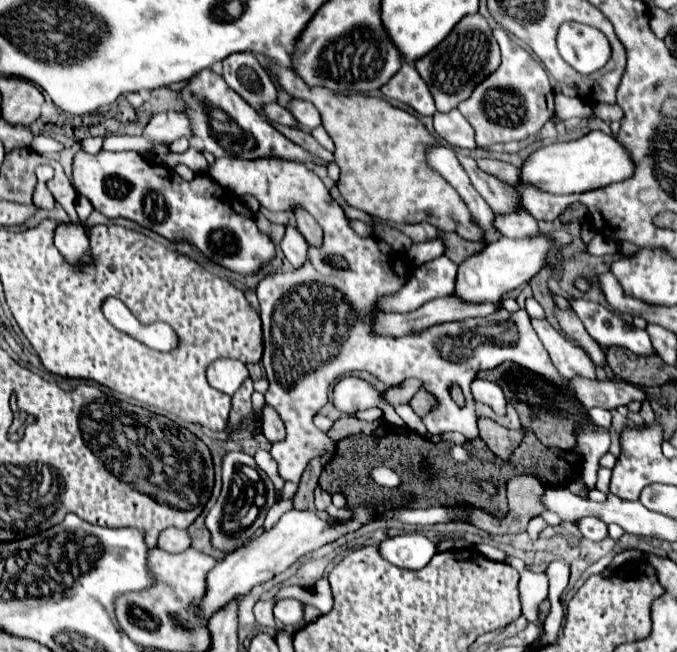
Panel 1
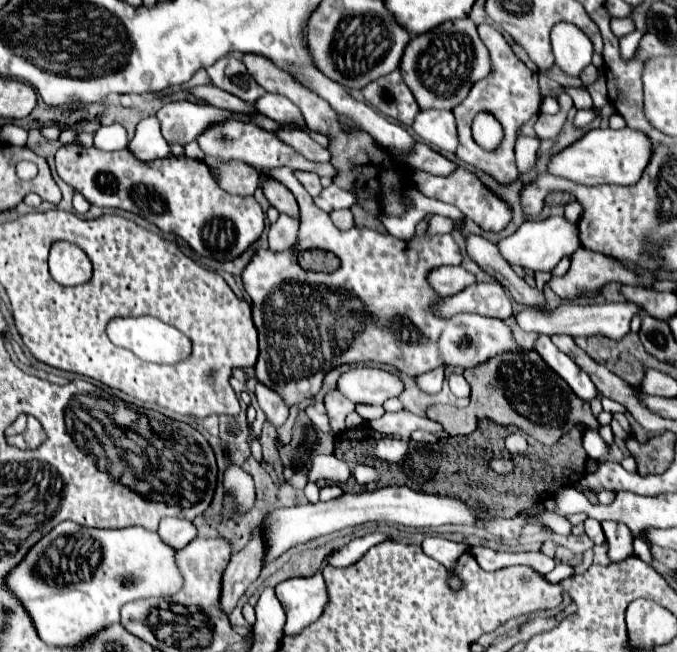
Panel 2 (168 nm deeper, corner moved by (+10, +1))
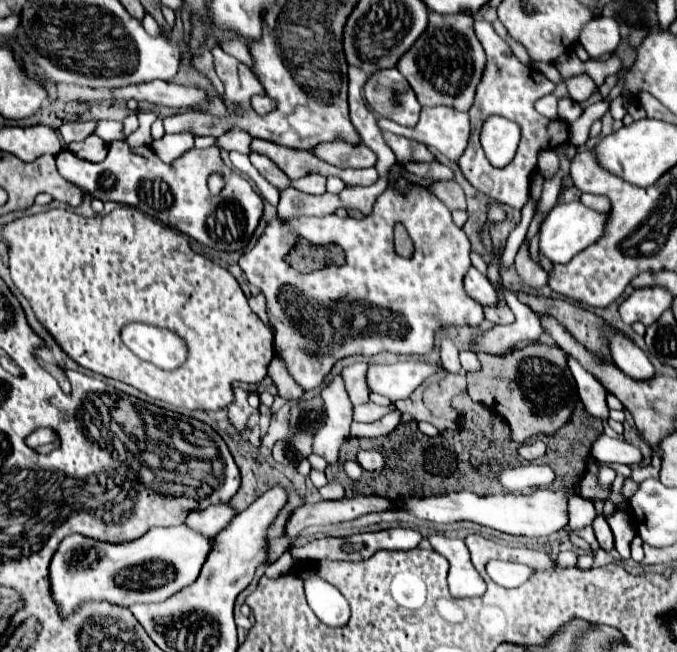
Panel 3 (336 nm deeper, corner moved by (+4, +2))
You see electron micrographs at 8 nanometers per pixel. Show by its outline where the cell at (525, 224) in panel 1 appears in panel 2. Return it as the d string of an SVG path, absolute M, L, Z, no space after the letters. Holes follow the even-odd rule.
M457 167L451 175L445 175L445 177L435 177L435 175L429 175L425 171L413 171L413 185L423 195L427 195L431 199L439 199L443 203L451 203L451 205L459 207L465 213L465 217L473 219L483 231L499 233L511 221L511 209L509 209L509 205L505 201L501 201L495 193L491 193L471 171L467 171L463 167Z

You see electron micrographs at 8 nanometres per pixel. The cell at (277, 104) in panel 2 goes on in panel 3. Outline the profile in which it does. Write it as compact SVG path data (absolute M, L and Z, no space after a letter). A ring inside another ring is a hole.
M253 96L251 106L257 114L267 114L267 112L275 110L275 100L269 98L269 96Z

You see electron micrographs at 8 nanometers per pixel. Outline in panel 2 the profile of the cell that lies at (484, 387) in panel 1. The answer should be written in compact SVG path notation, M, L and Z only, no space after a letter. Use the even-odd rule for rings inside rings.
M451 373L447 383L455 397L469 397L469 383L465 381L465 377L461 373Z

